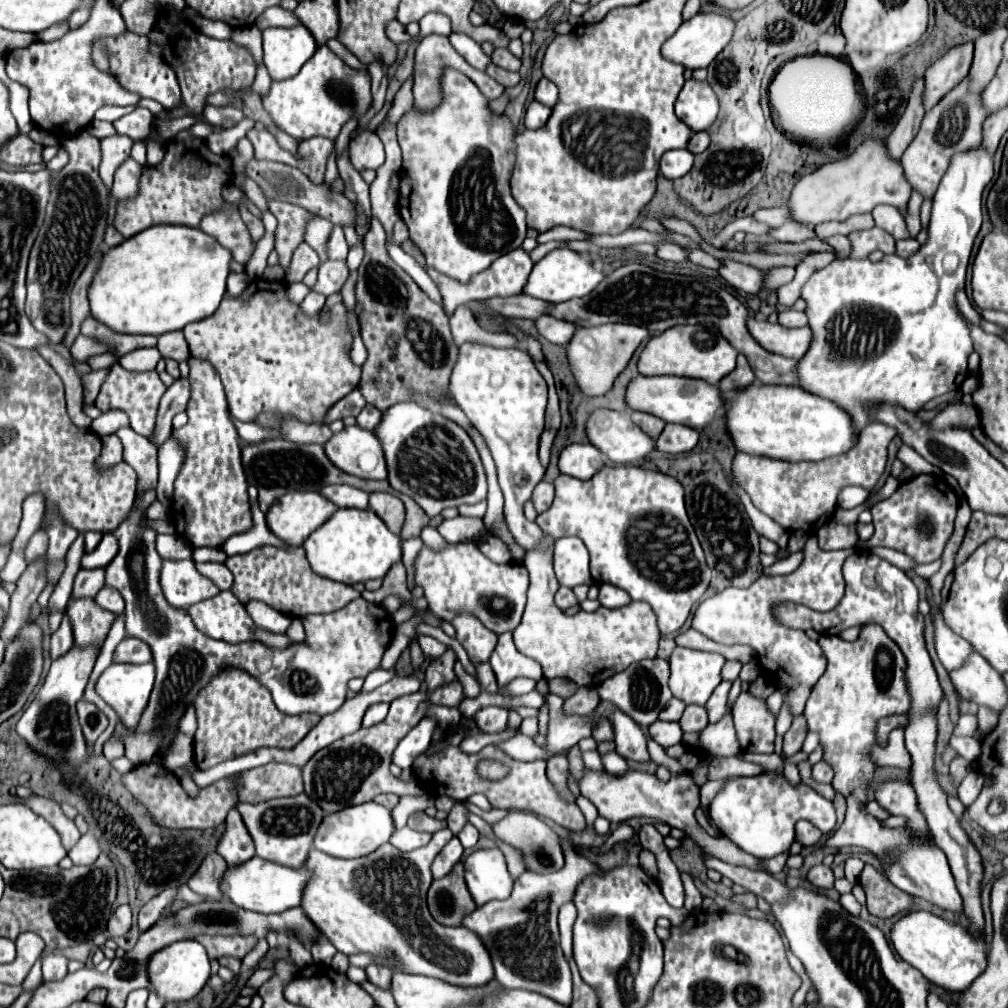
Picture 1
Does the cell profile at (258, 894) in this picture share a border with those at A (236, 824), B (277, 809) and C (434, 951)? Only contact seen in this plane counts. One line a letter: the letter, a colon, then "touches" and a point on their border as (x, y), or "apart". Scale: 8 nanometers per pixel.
A: touches (243, 863)
B: touches (279, 863)
C: touches (307, 883)

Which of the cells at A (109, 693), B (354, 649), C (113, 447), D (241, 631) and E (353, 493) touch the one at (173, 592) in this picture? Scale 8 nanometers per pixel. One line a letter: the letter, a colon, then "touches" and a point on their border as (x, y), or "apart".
A: apart
B: touches (160, 587)
C: apart
D: touches (203, 599)
E: apart

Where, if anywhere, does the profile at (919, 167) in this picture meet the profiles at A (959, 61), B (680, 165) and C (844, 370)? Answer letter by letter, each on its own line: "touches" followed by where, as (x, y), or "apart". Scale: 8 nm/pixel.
A: touches (944, 96)
B: apart
C: touches (950, 165)

